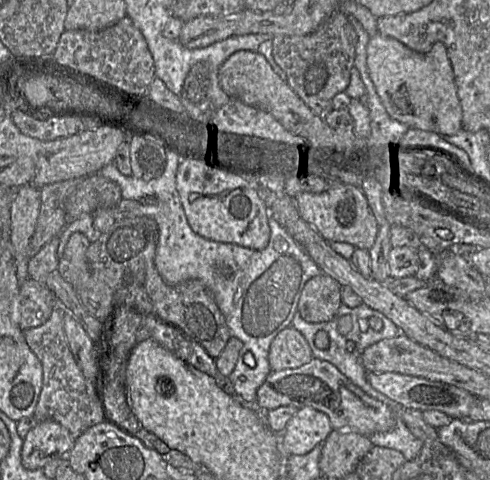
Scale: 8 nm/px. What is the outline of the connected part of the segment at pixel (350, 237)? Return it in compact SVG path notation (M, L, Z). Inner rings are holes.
M329 180L329 188L319 194L301 193L294 197L301 218L328 242L348 243L369 250L375 243L379 226L361 189L339 180Z

